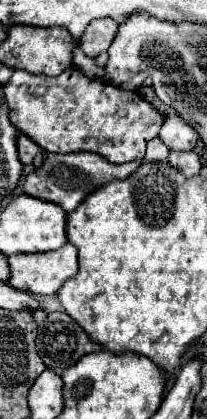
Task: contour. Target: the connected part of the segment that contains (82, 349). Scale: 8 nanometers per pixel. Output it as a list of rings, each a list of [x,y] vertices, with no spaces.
[[[49,312],[37,330],[37,352],[47,368],[65,370],[79,362],[81,356],[101,350],[65,312]]]

